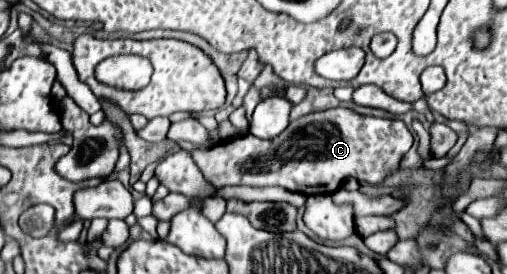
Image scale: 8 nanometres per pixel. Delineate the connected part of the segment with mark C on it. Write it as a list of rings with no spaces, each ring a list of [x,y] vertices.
[[[352,109],[325,110],[306,114],[294,122],[276,138],[260,140],[252,134],[222,140],[220,144],[208,150],[192,150],[192,158],[202,170],[204,178],[216,186],[282,186],[304,196],[334,194],[346,178],[356,178],[362,184],[382,184],[392,172],[400,170],[400,162],[404,154],[412,146],[412,132],[406,128],[402,120],[388,120],[388,118],[374,118],[374,116],[360,116]]]

